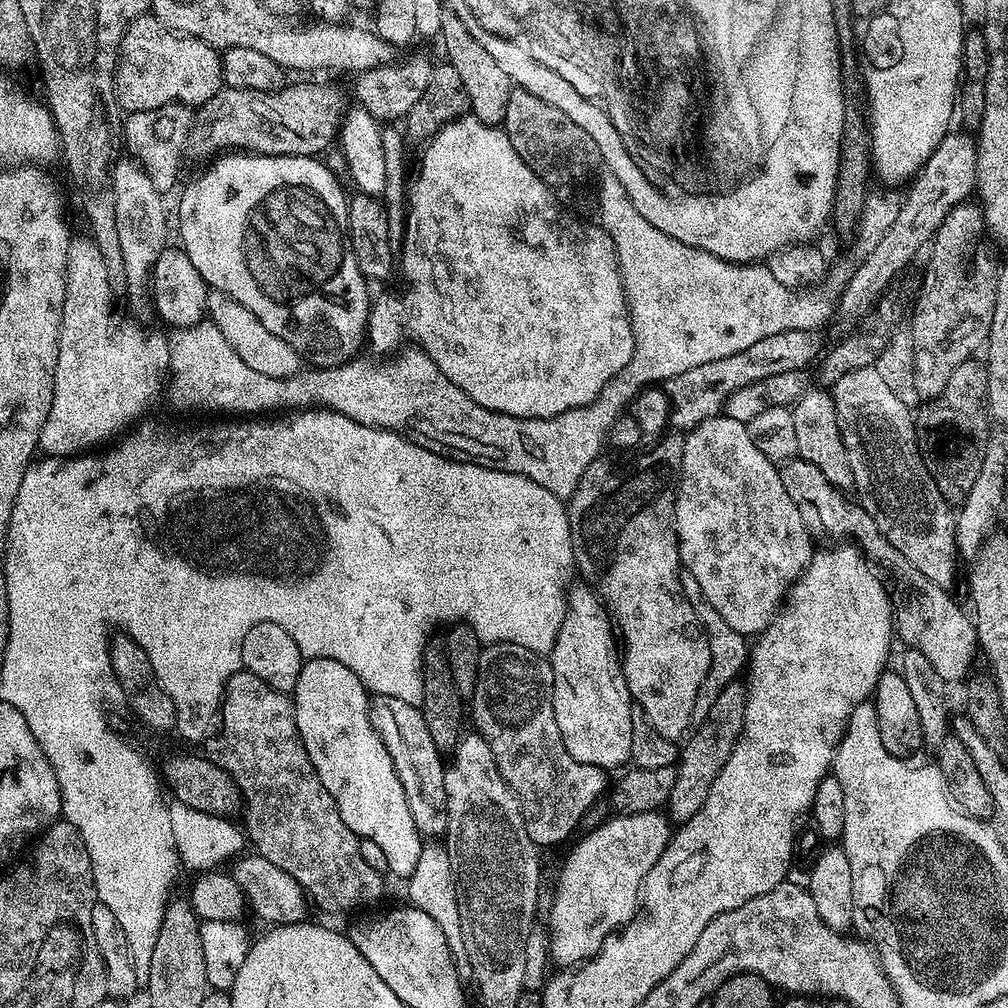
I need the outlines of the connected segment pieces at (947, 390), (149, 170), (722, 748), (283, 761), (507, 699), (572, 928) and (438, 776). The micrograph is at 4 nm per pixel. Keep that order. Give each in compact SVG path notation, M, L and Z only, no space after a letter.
M975 359L962 362L950 374L950 382L920 409L915 409L916 445L922 462L949 505L960 506L977 481L989 436L987 370Z
M179 102L145 112L130 112L123 117L122 132L124 128L124 140L132 151L129 153L140 161L150 182L154 182L161 194L168 194L180 176L180 159L184 156L184 143L187 140L189 143L193 123L193 109Z
M740 682L730 683L720 689L718 698L714 698L714 702L707 705L708 713L704 721L695 725L694 731L683 741L684 748L682 744L678 752L678 763L675 765L674 790L670 790L670 798L666 805L667 815L673 821L688 820L694 814L698 814L702 802L706 802L706 794L710 786L714 786L714 778L718 778L718 770L726 766L734 746L744 735L744 715L748 695L748 688Z
M241 670L228 679L218 720L220 741L213 746L210 759L236 784L239 799L244 804L242 828L251 847L256 847L253 848L255 855L281 867L286 874L296 872L296 856L328 856L332 828L345 828L346 822L342 822L336 799L322 786L300 741L293 701L285 693L275 692L269 684L262 683L254 673Z
M494 644L485 647L480 653L480 669L476 672L476 688L472 691L470 697L472 703L472 716L476 719L475 731L483 736L485 742L490 746L490 750L496 759L498 770L502 774L502 778L512 788L512 793L520 801L520 810L524 814L524 825L526 826L526 834L530 834L530 838L538 846L544 844L560 844L576 827L580 824L580 819L591 810L596 804L596 799L604 792L604 776L605 769L594 766L593 764L583 764L578 762L570 754L570 750L566 750L566 746L562 742L562 734L558 730L558 722L554 718L554 706L552 705L552 665L543 655L534 653L528 648L523 648L517 644Z
M663 811L619 815L598 825L585 840L578 841L564 860L560 881L556 884L556 897L552 900L552 913L548 916L548 924L552 927L552 956L560 966L583 964L596 954L606 937L632 920L640 903L646 874L650 874L654 862L658 862L672 838L674 828Z
M373 695L368 713L372 718L372 725L394 762L394 770L402 782L406 806L410 806L410 818L414 818L414 826L420 831L421 837L443 837L448 830L444 781L446 764L445 761L440 761L441 749L436 747L434 738L430 738L430 730L424 721L423 711L417 705L402 702L402 698Z

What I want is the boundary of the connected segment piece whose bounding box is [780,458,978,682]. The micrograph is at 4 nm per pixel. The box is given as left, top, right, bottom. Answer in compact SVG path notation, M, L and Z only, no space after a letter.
M793 458L783 465L780 477L782 486L786 486L786 494L790 494L794 506L798 506L798 514L802 514L804 525L813 537L819 538L823 532L849 536L852 539L849 541L854 542L855 547L859 548L873 565L881 564L886 571L893 572L902 583L912 584L912 592L902 593L900 604L898 600L895 635L899 639L901 636L907 647L922 650L926 658L930 658L934 670L942 674L945 682L960 679L963 681L969 675L968 667L971 666L972 659L978 656L976 626L972 623L971 615L956 605L955 598L948 593L949 589L930 582L930 578L926 578L922 570L915 568L898 550L894 550L894 546L890 546L890 542L878 530L874 518L870 518L870 514L866 514L866 510L855 503L848 504L847 498L844 497L847 495L830 483L826 474L818 470L818 466Z

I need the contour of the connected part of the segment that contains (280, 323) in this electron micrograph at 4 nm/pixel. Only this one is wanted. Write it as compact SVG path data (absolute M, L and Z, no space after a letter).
M232 150L227 154L220 154L216 161L205 170L201 176L196 176L184 188L180 196L180 240L182 250L194 262L194 270L204 279L209 289L223 292L225 296L234 298L250 314L257 316L278 338L282 338L295 352L309 365L317 368L339 368L347 364L360 348L360 339L366 336L366 329L370 323L370 299L368 300L369 281L358 270L358 262L352 253L349 233L346 231L348 223L349 201L340 189L336 176L324 164L319 164L319 159L311 156L262 156L249 154L243 150Z

